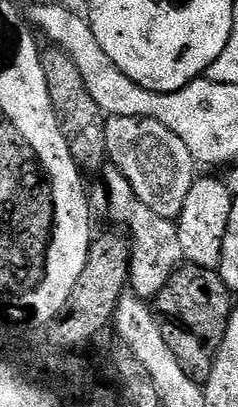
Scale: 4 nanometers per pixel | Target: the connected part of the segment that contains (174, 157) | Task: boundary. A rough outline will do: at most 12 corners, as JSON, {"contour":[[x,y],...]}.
{"contour":[[153,119],[106,121],[108,157],[159,216],[195,181],[183,140]]}

